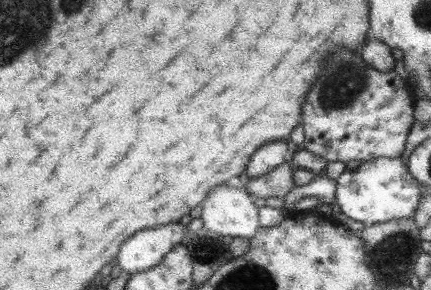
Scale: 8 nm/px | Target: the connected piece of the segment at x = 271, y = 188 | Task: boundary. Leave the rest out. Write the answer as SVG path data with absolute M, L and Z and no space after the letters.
M285 160L272 172L266 173L266 176L250 179L244 188L252 198L266 200L275 197L282 199L286 193L290 192L290 189L295 187L293 183L294 169L295 167Z

